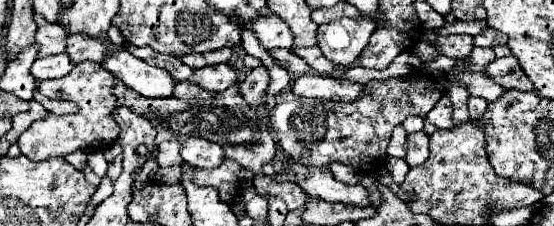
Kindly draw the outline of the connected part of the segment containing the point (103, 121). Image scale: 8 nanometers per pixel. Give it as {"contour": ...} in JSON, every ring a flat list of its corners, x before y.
{"contour":[[81,61,77,63,71,73,67,73,61,79,49,79,39,83,39,91,49,99,67,99,79,105,79,113,57,117,53,113,47,115,45,121,33,123,21,137,17,139,17,145,21,149,21,155,33,159,33,161,45,161,51,157,65,157,77,149,91,151,87,147,99,147,103,151,119,137,119,125,113,121,115,111,115,97,111,95,111,87,115,83,115,77,101,69,95,61]]}

